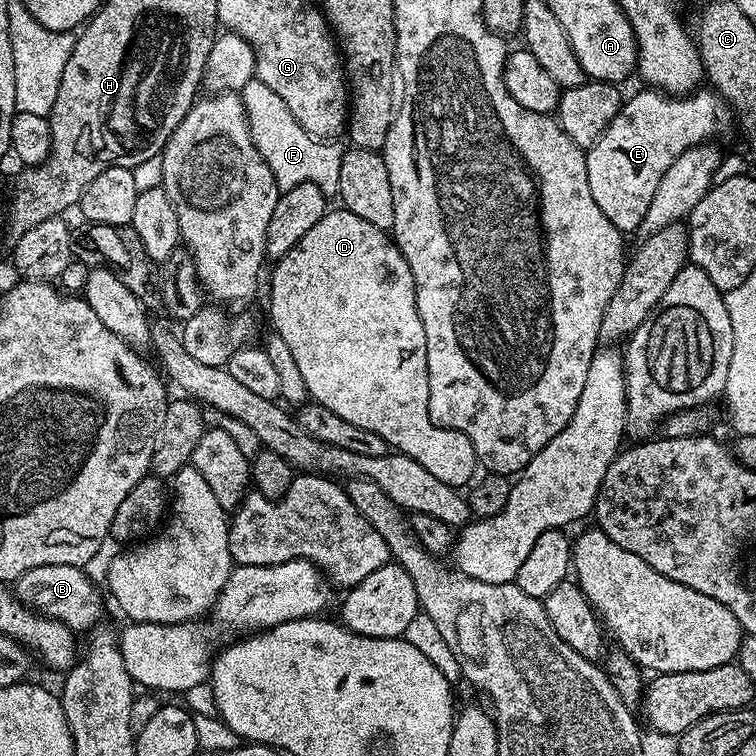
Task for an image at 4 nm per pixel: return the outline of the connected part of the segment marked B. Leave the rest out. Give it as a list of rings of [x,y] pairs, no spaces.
[[[79,564],[34,566],[34,570],[26,570],[26,574],[14,581],[14,591],[27,608],[33,608],[41,616],[54,618],[80,634],[83,633],[83,628],[90,630],[99,625],[104,616],[105,597],[102,592],[100,597],[99,590],[92,585],[91,578],[84,571]]]

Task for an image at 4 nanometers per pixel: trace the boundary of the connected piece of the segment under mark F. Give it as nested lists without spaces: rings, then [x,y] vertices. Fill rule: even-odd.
[[[253,78],[246,82],[242,93],[244,109],[248,115],[248,125],[254,146],[258,146],[258,154],[270,166],[276,179],[276,185],[281,192],[294,190],[302,182],[314,182],[324,192],[325,196],[332,198],[340,191],[338,174],[342,170],[344,152],[339,143],[327,140],[318,140],[311,136],[304,127],[290,114],[290,106],[266,86],[266,82]]]

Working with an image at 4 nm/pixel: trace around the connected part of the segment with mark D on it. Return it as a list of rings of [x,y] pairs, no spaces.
[[[336,206],[325,212],[324,217],[318,222],[314,222],[314,227],[300,239],[298,246],[294,246],[294,250],[287,252],[281,260],[275,261],[271,268],[272,285],[268,288],[268,316],[272,319],[273,326],[276,327],[273,328],[275,335],[280,336],[282,342],[286,342],[286,346],[290,346],[294,362],[306,381],[309,397],[315,403],[326,406],[326,410],[334,410],[334,414],[338,414],[338,418],[346,418],[346,422],[351,422],[354,426],[362,426],[362,430],[374,430],[374,434],[378,434],[378,438],[382,438],[388,443],[389,449],[401,452],[403,456],[414,458],[414,462],[418,462],[418,466],[422,466],[422,470],[430,470],[430,474],[434,474],[434,478],[438,478],[438,482],[446,482],[446,486],[457,490],[471,485],[477,475],[478,461],[470,438],[466,438],[466,434],[462,434],[458,430],[440,428],[430,418],[426,330],[422,330],[422,318],[418,318],[414,274],[410,274],[410,266],[398,250],[396,241],[392,239],[391,235],[383,228],[370,226],[370,222],[358,218],[358,214],[348,211],[347,208]]]

